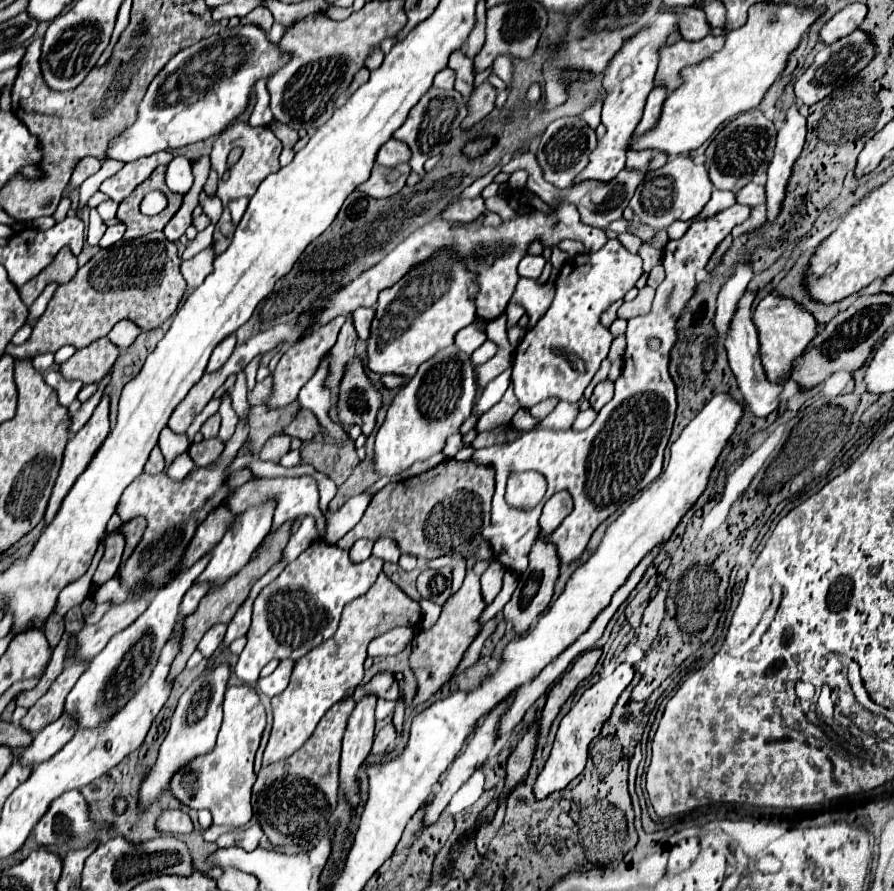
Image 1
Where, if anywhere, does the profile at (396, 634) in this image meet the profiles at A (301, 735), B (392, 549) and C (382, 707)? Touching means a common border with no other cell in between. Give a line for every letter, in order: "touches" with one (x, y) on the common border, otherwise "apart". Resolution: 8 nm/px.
A: touches (386, 632)
B: apart
C: apart

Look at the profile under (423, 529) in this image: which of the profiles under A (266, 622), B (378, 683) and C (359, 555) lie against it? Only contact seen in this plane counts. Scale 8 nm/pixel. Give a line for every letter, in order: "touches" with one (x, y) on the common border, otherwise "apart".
A: touches (341, 548)
B: apart
C: touches (361, 538)

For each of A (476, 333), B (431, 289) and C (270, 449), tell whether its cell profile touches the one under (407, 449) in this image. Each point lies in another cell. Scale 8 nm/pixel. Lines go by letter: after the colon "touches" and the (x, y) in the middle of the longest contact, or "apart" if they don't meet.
A: touches (461, 350)
B: touches (427, 359)
C: apart

